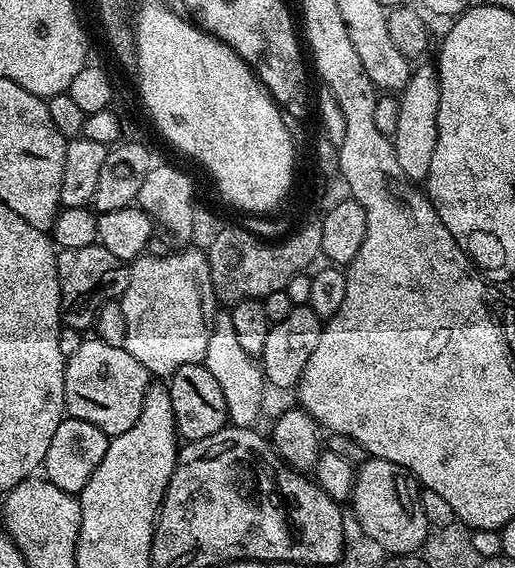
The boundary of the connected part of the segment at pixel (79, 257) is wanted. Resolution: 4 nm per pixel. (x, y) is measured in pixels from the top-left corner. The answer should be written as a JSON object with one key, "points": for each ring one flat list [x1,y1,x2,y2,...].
{"points":[[102,245,62,249,57,255,57,274,61,292,61,319,73,329,88,330,97,319,97,313,108,301,116,301,127,291,129,265,115,259]]}

